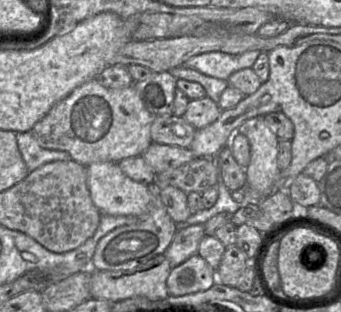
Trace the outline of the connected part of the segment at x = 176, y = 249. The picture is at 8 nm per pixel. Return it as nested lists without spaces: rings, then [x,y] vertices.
[[[203,224],[178,228],[170,245],[163,253],[170,262],[171,267],[183,263],[190,256],[197,253],[199,243],[205,235]]]

